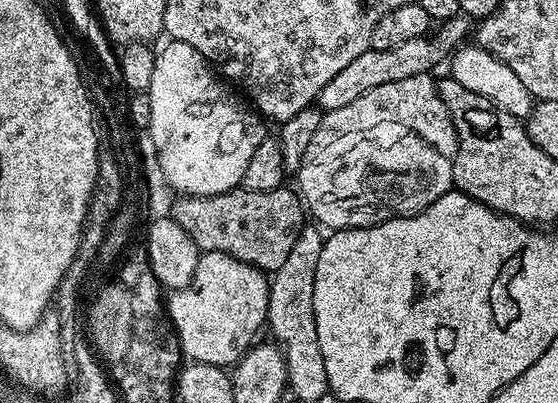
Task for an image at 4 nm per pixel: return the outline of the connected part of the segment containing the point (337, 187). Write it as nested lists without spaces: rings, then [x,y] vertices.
[[[418,74],[414,75],[413,78],[401,79],[398,82],[383,83],[382,86],[374,87],[372,90],[366,91],[364,95],[359,95],[354,103],[324,113],[318,131],[310,139],[310,147],[306,147],[306,155],[302,155],[302,163],[298,174],[298,180],[300,180],[298,192],[307,212],[311,216],[313,213],[317,217],[315,220],[325,230],[369,229],[371,225],[381,225],[382,222],[395,217],[412,217],[416,213],[421,213],[430,203],[434,203],[434,199],[446,195],[453,188],[452,172],[454,171],[457,148],[456,128],[450,119],[450,111],[446,107],[446,103],[442,103],[442,99],[436,90],[436,81],[429,74]]]

